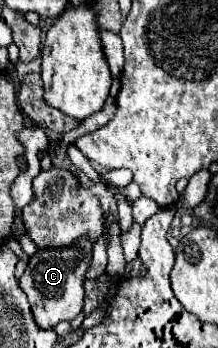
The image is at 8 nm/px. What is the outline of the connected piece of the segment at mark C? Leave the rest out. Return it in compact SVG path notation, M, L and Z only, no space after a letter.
M83 235L71 247L45 247L37 249L37 253L29 257L27 269L21 275L19 285L27 293L33 319L35 323L39 323L39 327L51 329L59 321L71 321L81 313L85 299L83 283L87 279L85 273L89 269L91 255L93 255L93 241L87 239L87 235Z

